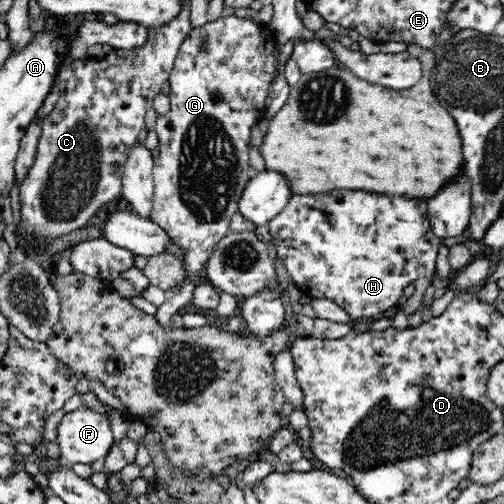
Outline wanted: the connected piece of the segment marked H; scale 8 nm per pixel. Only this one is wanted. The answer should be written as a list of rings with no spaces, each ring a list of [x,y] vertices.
[[[332,190],[330,192],[322,192],[318,194],[306,194],[302,196],[293,195],[285,206],[282,212],[279,212],[270,222],[267,222],[267,227],[270,236],[273,238],[273,244],[278,250],[278,257],[284,263],[287,273],[290,274],[291,280],[303,292],[304,295],[313,298],[330,298],[334,300],[340,308],[343,308],[352,319],[370,318],[370,316],[378,316],[382,312],[386,312],[392,306],[399,306],[404,300],[404,288],[408,284],[412,284],[416,278],[428,278],[433,276],[436,271],[436,259],[438,250],[444,240],[438,238],[431,229],[427,217],[428,199],[413,198],[404,196],[389,196],[381,193],[372,193],[362,190]]]

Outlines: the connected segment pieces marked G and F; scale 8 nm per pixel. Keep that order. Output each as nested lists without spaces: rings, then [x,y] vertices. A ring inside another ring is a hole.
[[[236,15],[222,16],[214,22],[206,22],[204,26],[198,26],[198,28],[191,28],[188,38],[182,42],[180,46],[180,52],[174,60],[174,68],[170,72],[170,93],[168,98],[170,99],[170,110],[162,115],[156,121],[155,131],[158,133],[159,148],[158,156],[155,159],[155,166],[153,169],[153,182],[154,182],[154,197],[153,206],[151,208],[151,216],[149,217],[154,223],[164,228],[164,231],[168,233],[172,243],[177,244],[180,249],[186,249],[186,255],[184,258],[184,265],[186,268],[186,275],[188,278],[194,278],[201,275],[201,272],[206,266],[207,261],[212,257],[215,252],[216,244],[222,240],[230,232],[228,226],[232,216],[238,212],[238,204],[241,200],[243,191],[246,189],[248,182],[251,180],[248,176],[250,172],[250,158],[249,158],[249,144],[251,138],[251,130],[257,121],[264,117],[266,112],[266,99],[268,98],[269,88],[274,77],[277,75],[277,47],[278,44],[275,40],[266,40],[264,34],[260,31],[261,27],[256,25],[252,19],[241,18]]]
[[[84,408],[66,412],[57,428],[61,464],[92,464],[104,458],[116,441],[103,414]]]

